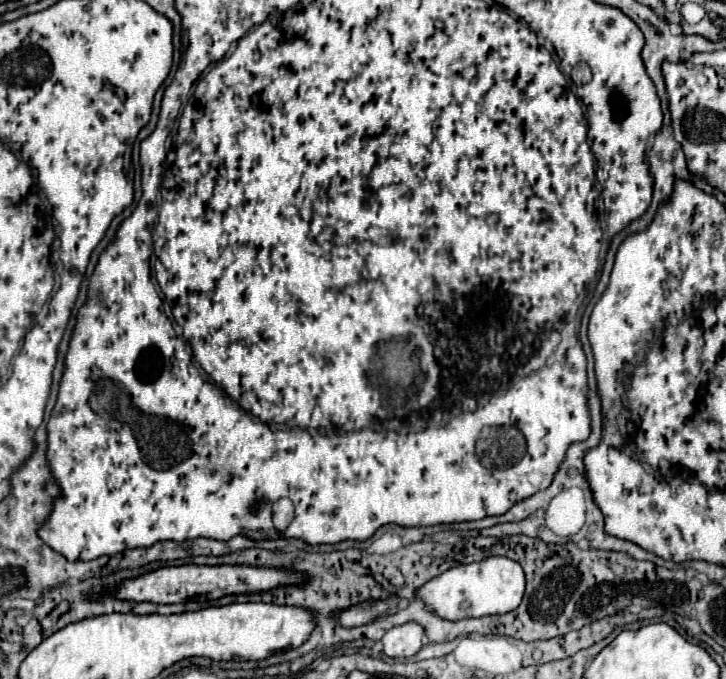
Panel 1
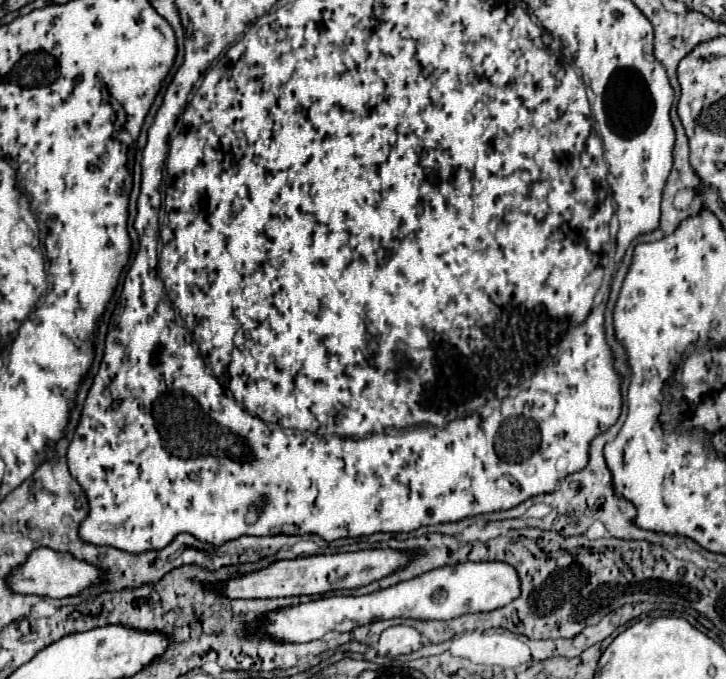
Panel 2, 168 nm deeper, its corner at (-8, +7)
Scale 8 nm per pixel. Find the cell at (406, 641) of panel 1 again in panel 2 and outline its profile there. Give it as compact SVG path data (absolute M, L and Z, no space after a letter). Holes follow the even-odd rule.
M390 626L382 632L380 642L376 646L380 656L400 656L400 654L410 654L422 646L420 642L420 632L412 626Z

